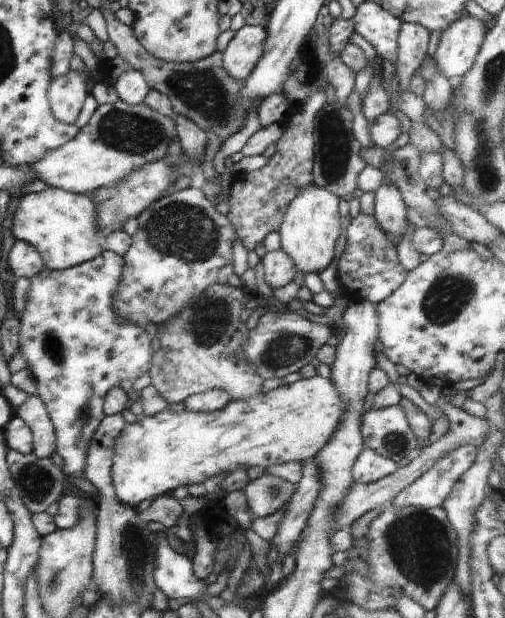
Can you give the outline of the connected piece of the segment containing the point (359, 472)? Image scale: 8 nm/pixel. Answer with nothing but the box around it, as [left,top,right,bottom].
[351,446,397,483]

